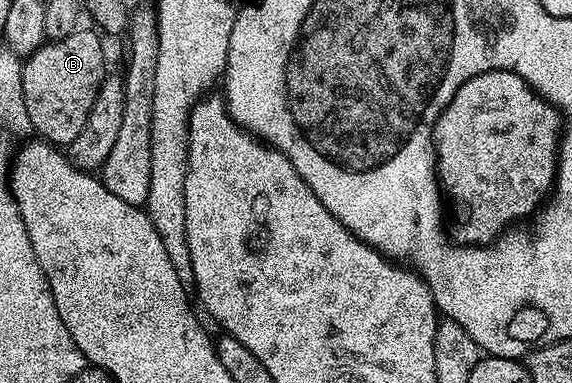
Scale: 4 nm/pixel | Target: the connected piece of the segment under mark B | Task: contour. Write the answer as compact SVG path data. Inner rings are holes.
M79 30L68 34L68 38L41 44L22 62L22 93L30 127L55 146L70 145L72 138L84 130L88 110L92 110L92 102L96 102L96 94L108 74L106 56L102 53L103 37L97 31L89 31Z

